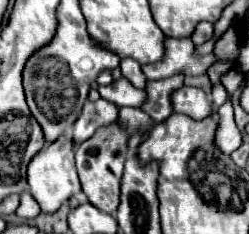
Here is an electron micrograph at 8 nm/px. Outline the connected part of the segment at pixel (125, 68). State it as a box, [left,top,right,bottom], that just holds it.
[120,57,146,89]

